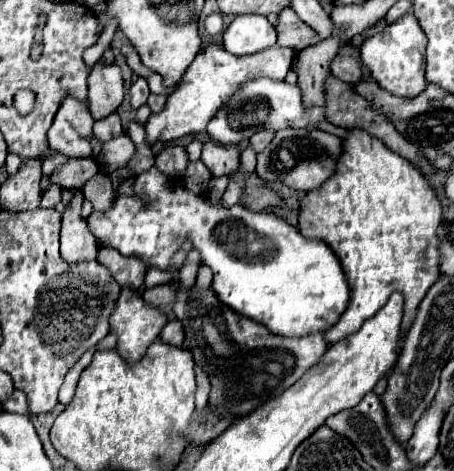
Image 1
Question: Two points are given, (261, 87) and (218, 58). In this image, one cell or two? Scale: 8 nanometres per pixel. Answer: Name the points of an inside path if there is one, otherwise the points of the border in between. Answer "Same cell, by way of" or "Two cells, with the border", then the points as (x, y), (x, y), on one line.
Two cells, with the border (206, 129), (212, 118), (216, 116), (217, 111), (246, 82), (261, 77), (284, 81)

